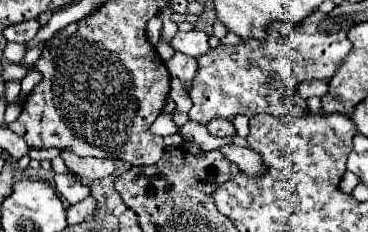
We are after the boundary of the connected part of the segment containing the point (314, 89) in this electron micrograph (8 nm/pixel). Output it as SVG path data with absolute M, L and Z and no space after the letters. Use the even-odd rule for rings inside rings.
M311 79L311 81L303 81L301 85L297 85L297 93L301 95L301 99L309 99L313 95L323 97L327 93L327 81L323 79Z

